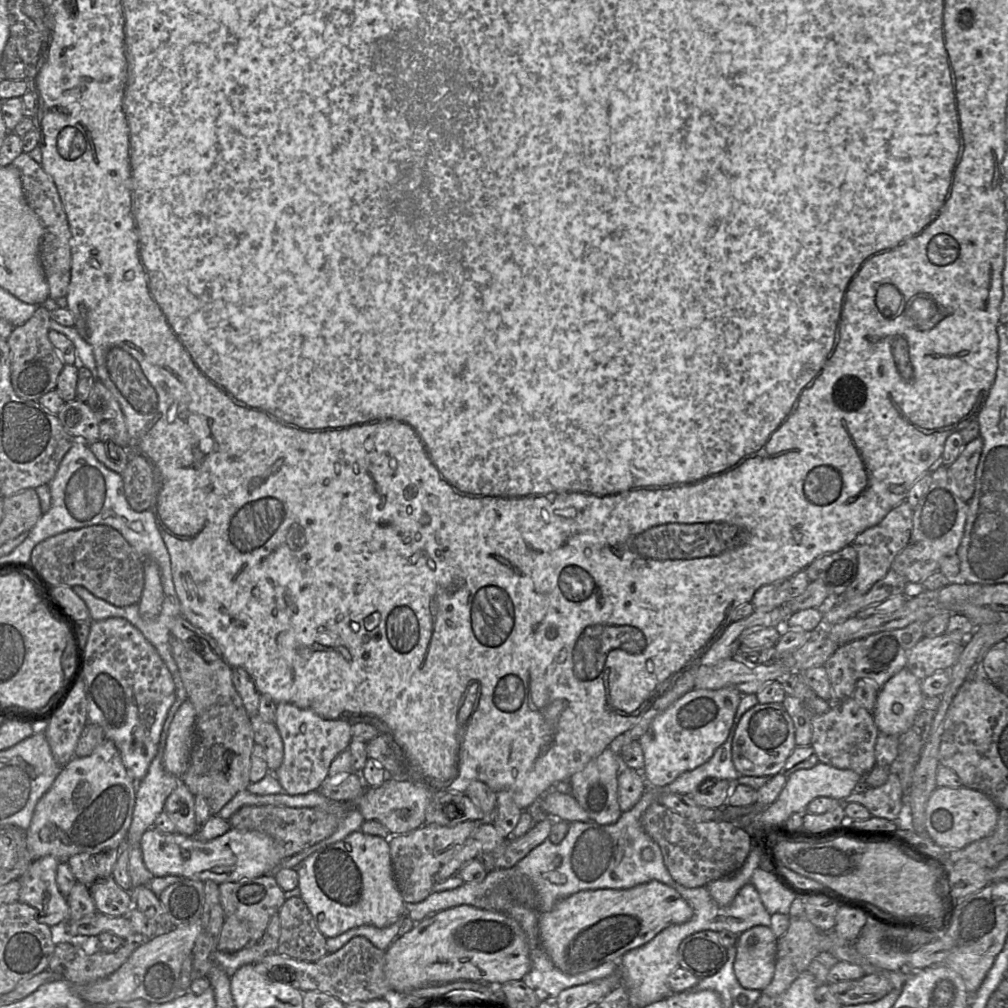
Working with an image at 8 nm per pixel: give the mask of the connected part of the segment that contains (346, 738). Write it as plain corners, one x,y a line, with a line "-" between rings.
290,703
276,705
274,722
283,741
284,756
280,767
272,772
284,793
306,794
320,788
328,777
329,767
334,758
348,748
352,740
351,726
345,720
325,719
311,710
301,709

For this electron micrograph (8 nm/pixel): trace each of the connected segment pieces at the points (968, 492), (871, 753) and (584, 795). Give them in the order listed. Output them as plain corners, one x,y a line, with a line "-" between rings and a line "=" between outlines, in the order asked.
979,436
965,444
956,461
948,467
952,491
968,503
975,492
976,469
982,448
983,440
=
853,697
842,700
811,721
812,737
810,746
814,749
819,762
838,769
853,770
861,776
867,775
876,765
875,743
879,730
875,725
872,712
860,706
=
606,748
568,781
571,795
587,812
591,821
599,825
614,824
622,814
618,803
618,776
622,768
620,756

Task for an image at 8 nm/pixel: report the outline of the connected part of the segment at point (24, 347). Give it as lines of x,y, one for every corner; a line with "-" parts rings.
41,305
28,321
16,326
7,338
12,386
21,398
38,401
44,394
56,389
65,363
48,337
51,320
50,311

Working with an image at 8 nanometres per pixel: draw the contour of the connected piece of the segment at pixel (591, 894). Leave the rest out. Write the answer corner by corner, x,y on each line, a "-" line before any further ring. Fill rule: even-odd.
656,880
629,889
598,889
575,893
558,901
552,910
538,919
542,947
553,964
568,975
594,969
606,962
619,961
625,953
643,946
668,926
691,919
692,907
673,888

